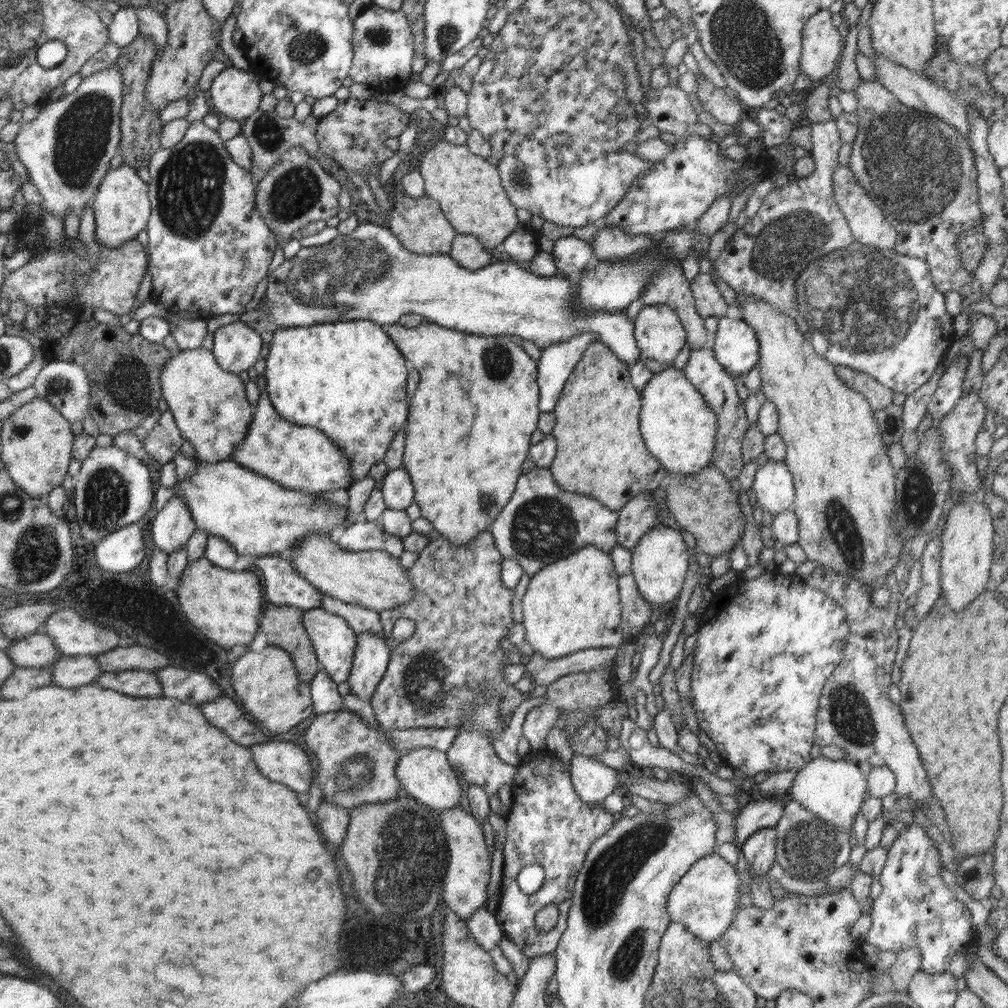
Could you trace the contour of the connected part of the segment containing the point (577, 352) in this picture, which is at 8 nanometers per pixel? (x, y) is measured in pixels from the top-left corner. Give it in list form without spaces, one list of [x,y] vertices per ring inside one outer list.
[[[581,332],[566,342],[541,349],[537,363],[541,412],[553,412],[572,369],[584,356],[584,349],[594,341],[598,341],[596,332]]]

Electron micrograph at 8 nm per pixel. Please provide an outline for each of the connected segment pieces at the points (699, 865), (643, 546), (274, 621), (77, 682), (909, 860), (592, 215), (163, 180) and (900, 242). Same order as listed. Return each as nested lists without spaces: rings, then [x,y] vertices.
[[[713,852],[697,860],[668,895],[667,913],[704,943],[717,941],[735,919],[740,909],[741,880],[735,866]]]
[[[661,523],[651,528],[630,551],[631,573],[642,597],[656,607],[674,601],[682,590],[690,560],[690,553],[679,528]]]
[[[266,602],[260,629],[266,633],[267,644],[283,648],[291,656],[302,682],[308,683],[320,670],[310,637],[301,622],[303,611],[295,606]]]
[[[91,656],[61,657],[50,666],[53,684],[62,688],[76,688],[92,682],[103,673],[98,661]]]
[[[906,824],[905,828],[900,831],[898,837],[892,844],[889,850],[887,850],[887,859],[882,869],[882,872],[879,874],[879,881],[882,885],[881,894],[875,900],[872,900],[872,908],[870,910],[871,918],[872,918],[872,926],[863,940],[868,944],[872,944],[872,946],[876,946],[876,948],[880,948],[881,951],[892,951],[898,954],[901,950],[906,949],[918,949],[921,954],[921,970],[925,973],[943,973],[944,971],[949,970],[950,963],[954,958],[956,958],[956,952],[966,949],[968,946],[971,946],[971,942],[974,939],[977,939],[977,931],[976,928],[972,925],[972,916],[970,911],[964,906],[964,904],[958,899],[955,898],[955,893],[953,889],[948,887],[946,883],[942,880],[942,876],[940,875],[940,853],[938,851],[937,844],[935,843],[930,836],[928,836],[928,832],[924,831],[924,828],[921,825]]]
[[[625,151],[599,157],[590,163],[570,164],[554,169],[525,166],[524,163],[520,163],[520,160],[513,155],[504,155],[499,162],[497,169],[502,186],[507,192],[510,202],[517,209],[524,208],[524,210],[528,210],[530,215],[539,216],[541,219],[552,222],[557,226],[574,228],[587,226],[588,223],[597,224],[604,220],[604,217],[612,211],[612,208],[624,198],[624,195],[630,190],[632,183],[641,174],[648,172],[653,165],[652,162],[642,160],[642,158],[634,156],[634,153],[630,154],[630,152]]]
[[[194,121],[189,124],[186,134],[182,137],[179,144],[170,149],[161,149],[152,154],[150,164],[148,164],[150,182],[148,185],[148,196],[151,202],[151,216],[146,226],[148,233],[148,250],[150,250],[149,258],[149,274],[152,276],[152,300],[155,303],[164,304],[165,312],[178,313],[186,310],[189,316],[202,318],[210,318],[217,314],[241,314],[244,313],[246,304],[255,296],[256,286],[268,272],[268,266],[272,262],[274,250],[278,247],[278,241],[274,233],[264,223],[260,213],[255,207],[255,192],[257,185],[248,169],[241,168],[236,162],[232,161],[230,154],[226,151],[225,142],[219,137],[216,131],[211,130],[204,125],[202,121]]]
[[[861,80],[853,92],[858,100],[858,109],[854,113],[858,120],[858,132],[852,143],[849,166],[858,184],[881,208],[885,221],[896,230],[894,250],[926,261],[934,286],[944,295],[946,292],[958,292],[964,297],[970,296],[975,289],[975,281],[962,266],[957,240],[966,230],[981,225],[984,215],[978,202],[977,168],[969,141],[938,117],[901,104],[878,80]]]

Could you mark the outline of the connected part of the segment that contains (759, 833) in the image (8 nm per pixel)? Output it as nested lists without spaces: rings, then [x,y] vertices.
[[[759,828],[741,849],[751,866],[753,877],[768,877],[769,868],[775,864],[776,829]]]

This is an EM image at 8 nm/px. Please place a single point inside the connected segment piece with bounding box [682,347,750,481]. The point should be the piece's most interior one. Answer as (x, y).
(717, 386)

